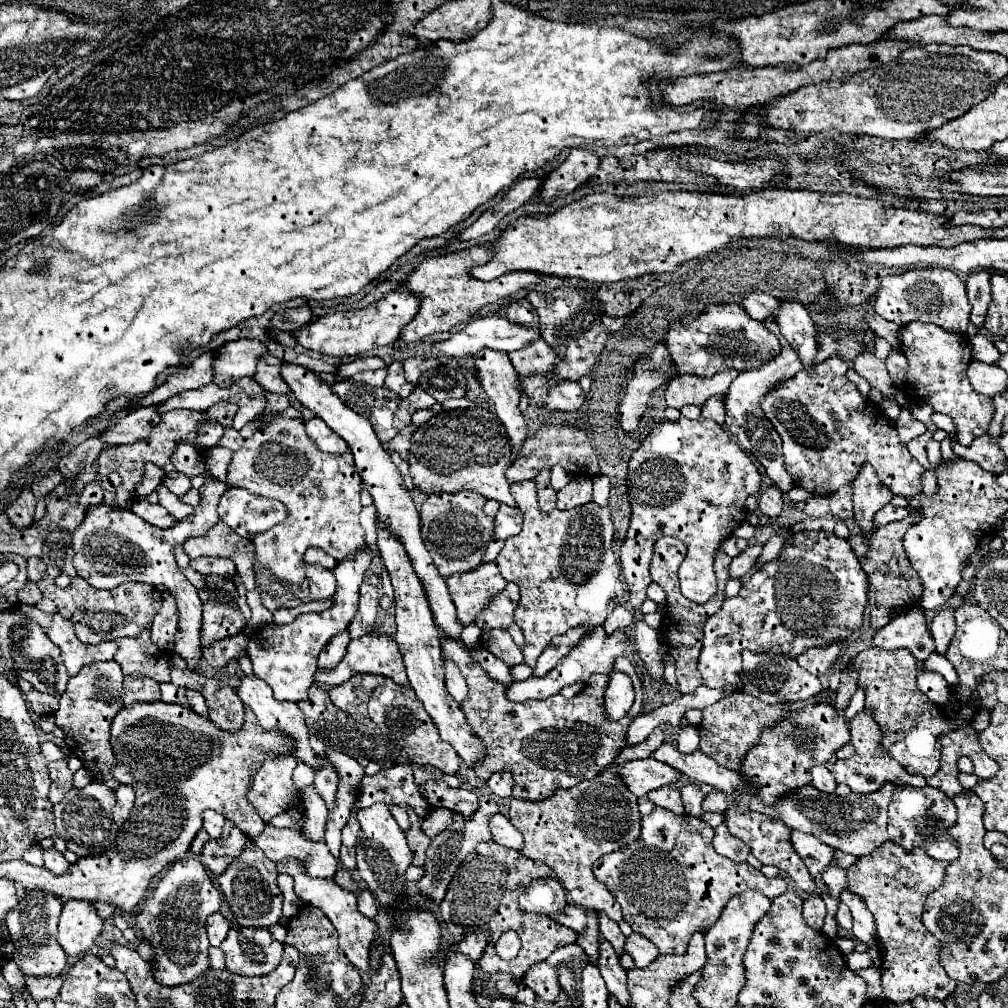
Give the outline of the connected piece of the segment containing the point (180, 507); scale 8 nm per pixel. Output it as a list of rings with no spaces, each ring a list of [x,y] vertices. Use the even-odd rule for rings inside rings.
[[[161,483],[157,485],[157,493],[159,493],[159,505],[163,505],[175,519],[185,519],[189,513],[193,513],[193,507],[181,503],[173,493],[169,493],[169,489]]]

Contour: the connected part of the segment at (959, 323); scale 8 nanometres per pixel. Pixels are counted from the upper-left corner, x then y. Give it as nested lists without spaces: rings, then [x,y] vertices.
[[[907,269],[899,275],[885,275],[877,289],[873,309],[887,321],[904,327],[907,323],[919,321],[947,327],[953,333],[965,333],[971,313],[971,303],[965,293],[965,283],[949,269]]]

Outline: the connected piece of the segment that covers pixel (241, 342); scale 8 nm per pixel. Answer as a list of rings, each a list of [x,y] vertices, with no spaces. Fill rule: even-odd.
[[[237,339],[237,341],[227,341],[217,353],[217,365],[213,365],[213,377],[215,385],[227,387],[239,377],[253,377],[257,359],[267,353],[265,345],[261,341],[249,341],[249,339]]]

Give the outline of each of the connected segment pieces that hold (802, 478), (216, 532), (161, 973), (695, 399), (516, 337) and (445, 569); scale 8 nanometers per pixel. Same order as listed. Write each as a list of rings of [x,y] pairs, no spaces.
[[[829,357],[813,369],[801,369],[793,379],[781,383],[777,389],[761,401],[761,409],[765,417],[773,423],[775,431],[783,441],[783,455],[789,475],[795,483],[807,489],[811,495],[831,495],[841,485],[853,483],[853,477],[861,471],[861,465],[871,463],[881,481],[893,491],[893,495],[911,497],[921,491],[921,473],[925,471],[917,459],[911,457],[905,443],[897,437],[893,429],[893,421],[885,415],[885,411],[877,403],[869,403],[857,387],[847,379],[847,363],[839,357]]]
[[[221,519],[209,533],[201,537],[189,537],[185,541],[185,553],[191,559],[203,557],[203,555],[215,555],[215,557],[233,557],[233,563],[237,567],[237,573],[245,579],[245,571],[253,571],[253,561],[255,561],[255,549],[253,541],[245,541],[243,537],[237,537],[229,525],[225,525]]]
[[[183,857],[169,865],[137,913],[137,929],[141,931],[139,939],[149,941],[157,949],[157,965],[151,969],[157,983],[167,987],[183,985],[209,969],[205,921],[211,913],[221,909],[221,903],[219,889],[211,883],[197,857]]]
[[[725,369],[723,373],[715,373],[713,377],[677,375],[665,389],[665,401],[675,409],[681,409],[685,405],[703,405],[711,395],[725,393],[737,375],[737,369]]]
[[[475,317],[467,323],[465,331],[459,331],[455,333],[451,339],[447,341],[441,341],[441,343],[435,343],[435,351],[437,355],[449,355],[449,357],[473,357],[477,351],[481,351],[483,347],[489,347],[489,349],[497,349],[497,351],[505,351],[505,353],[511,353],[511,351],[517,351],[517,349],[523,349],[525,345],[533,343],[541,339],[541,331],[539,329],[533,329],[533,327],[523,327],[523,325],[517,325],[517,323],[511,323],[503,317]]]
[[[457,491],[457,493],[435,493],[425,499],[421,505],[421,535],[423,543],[429,549],[435,567],[439,573],[469,573],[475,571],[483,563],[485,545],[479,545],[479,535],[483,542],[493,539],[493,517],[483,513],[485,497],[473,491]]]

